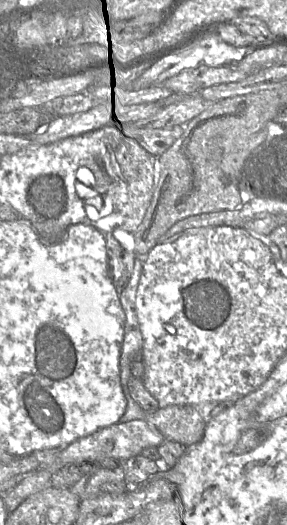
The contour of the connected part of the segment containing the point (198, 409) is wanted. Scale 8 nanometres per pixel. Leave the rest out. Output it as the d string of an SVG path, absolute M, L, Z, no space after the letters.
M159 406L155 411L148 412L148 421L165 439L190 446L202 439L209 416L216 409L215 406Z

